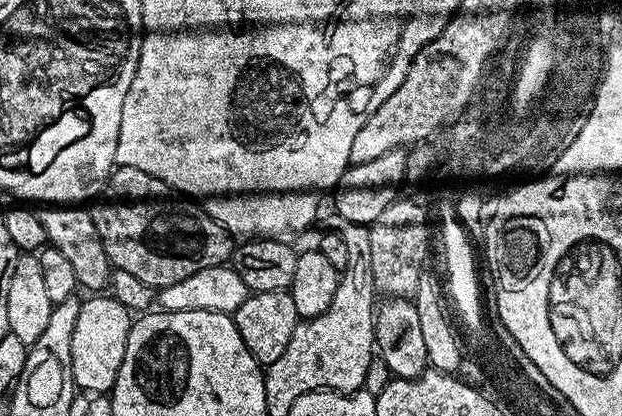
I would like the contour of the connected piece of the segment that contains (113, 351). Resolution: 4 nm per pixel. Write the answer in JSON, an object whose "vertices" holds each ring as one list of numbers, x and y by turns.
{"vertices":[[87,296,80,301,71,345,73,380,80,391,91,396,106,395,115,387,117,372,121,372,121,360,125,360,125,344,133,321,132,311,126,310,116,298,99,297,103,296]]}

